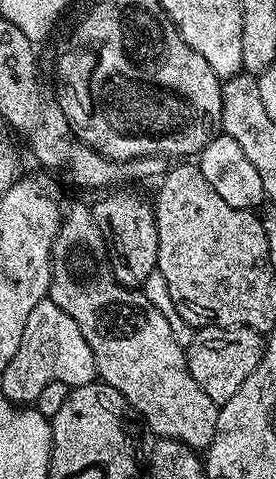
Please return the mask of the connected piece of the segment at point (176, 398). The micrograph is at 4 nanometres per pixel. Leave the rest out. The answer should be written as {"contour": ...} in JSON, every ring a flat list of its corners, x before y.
{"contour":[[87,203,76,204,69,212,67,209,52,243,52,277,47,299,52,300,58,310,66,310,66,314,74,318,82,338,86,338,86,346,90,346,94,354,97,377,103,383,114,386,114,390,126,398,129,409,141,421,144,419,148,423,150,431,157,432,155,435,165,440,177,440,187,448,206,450,214,438,220,409,208,397,206,390,194,382,188,369,185,345,179,344,174,338,170,322,162,318,162,314,152,305,150,298,144,296,143,291,127,288,116,281,111,267,102,259,106,252,105,244,104,233]]}

